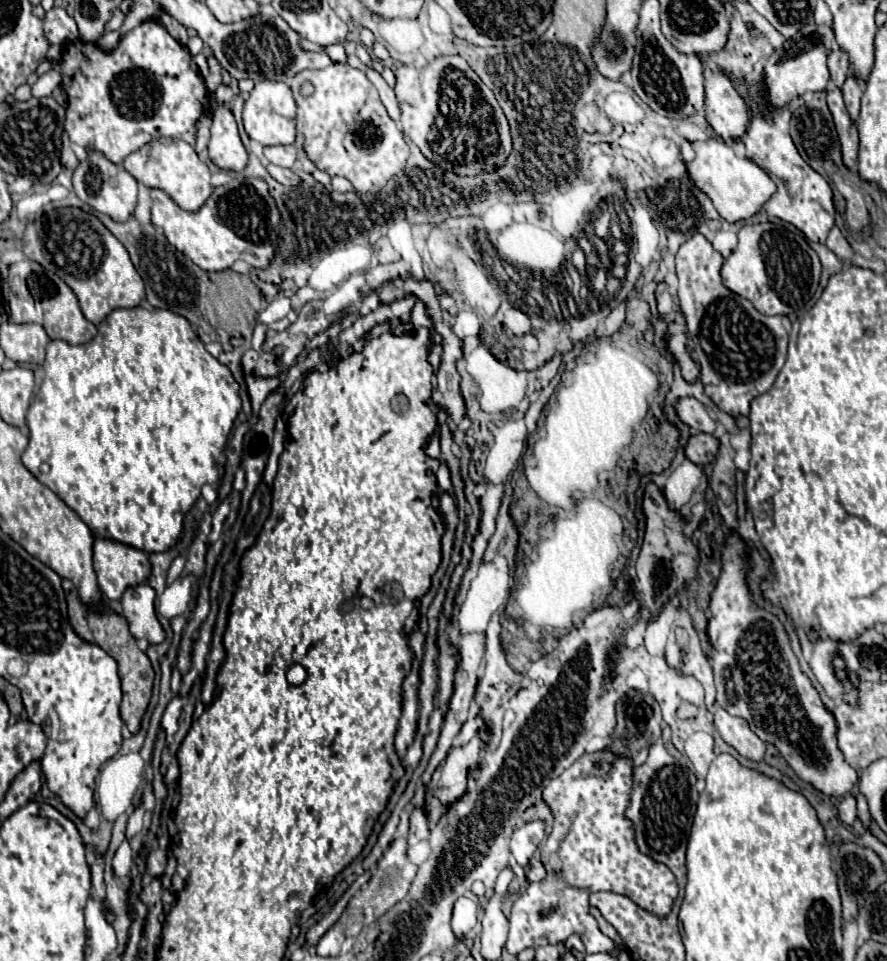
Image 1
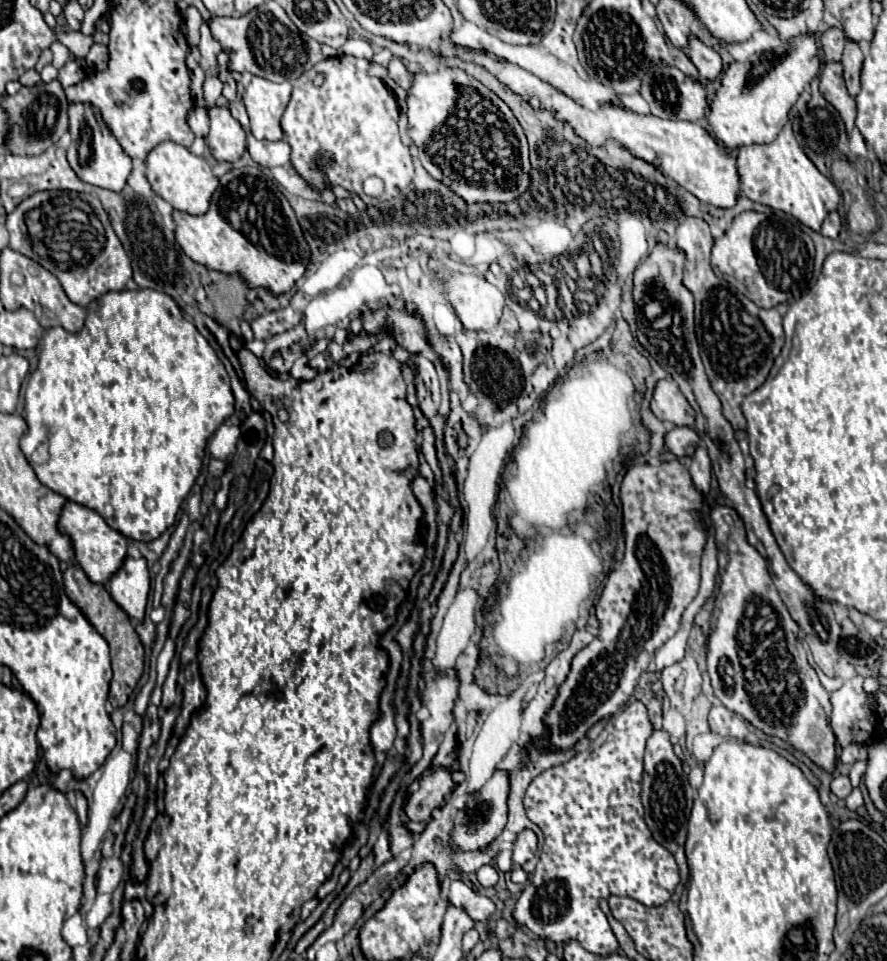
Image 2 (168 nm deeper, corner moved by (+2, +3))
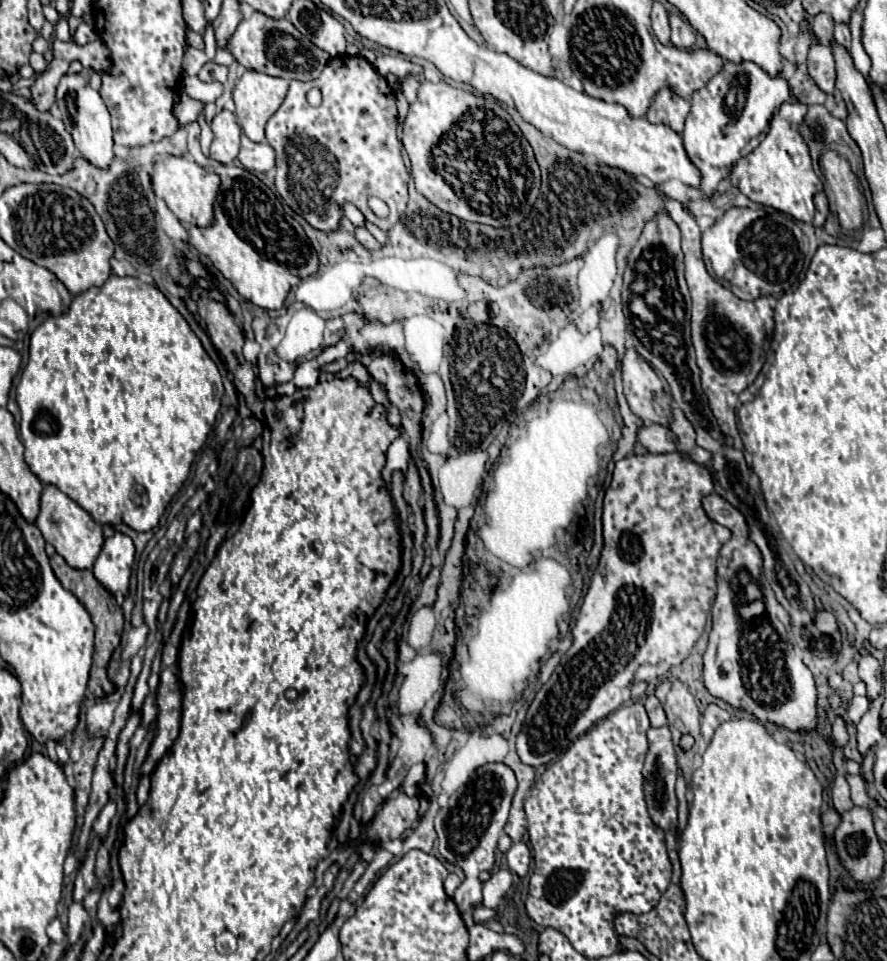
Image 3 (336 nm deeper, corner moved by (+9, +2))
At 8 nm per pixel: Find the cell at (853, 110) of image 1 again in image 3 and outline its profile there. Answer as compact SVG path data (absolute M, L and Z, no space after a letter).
M835 25L835 41L843 45L847 51L851 49L851 31L849 25Z

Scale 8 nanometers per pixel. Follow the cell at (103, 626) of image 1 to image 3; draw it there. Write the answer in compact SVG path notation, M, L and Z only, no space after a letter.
M53 555L51 557L51 567L53 567L53 573L59 579L59 583L67 591L71 591L85 605L85 609L89 611L91 621L95 625L95 655L93 655L89 691L97 699L103 699L103 697L107 697L107 695L111 695L115 691L115 685L111 683L111 679L107 675L107 667L109 667L111 655L119 647L121 635L123 635L123 613L121 613L121 607L115 603L115 597L111 593L107 593L107 589L103 589L103 585L99 585L99 581L95 581L95 577L93 577L91 571L87 571L87 569L79 571L79 569L69 567L61 555Z

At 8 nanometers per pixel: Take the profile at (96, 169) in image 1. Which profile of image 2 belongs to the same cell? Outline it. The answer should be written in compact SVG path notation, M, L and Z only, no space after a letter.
M70 104L68 116L70 116L70 134L72 134L72 142L68 148L70 166L84 182L120 192L132 172L130 156L122 152L118 140L110 136L110 128L106 128L106 122L102 120L102 116L98 116L98 110L90 108L90 104Z

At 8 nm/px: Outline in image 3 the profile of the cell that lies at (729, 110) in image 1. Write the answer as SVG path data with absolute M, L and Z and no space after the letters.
M671 13L671 43L679 49L693 49L695 47L695 31L693 27L679 15Z

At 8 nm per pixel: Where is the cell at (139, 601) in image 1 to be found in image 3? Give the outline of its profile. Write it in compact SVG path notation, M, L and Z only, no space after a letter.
M115 533L113 537L105 539L101 555L93 565L93 575L109 593L113 595L121 593L123 597L127 597L133 561L135 561L133 541L123 533Z

